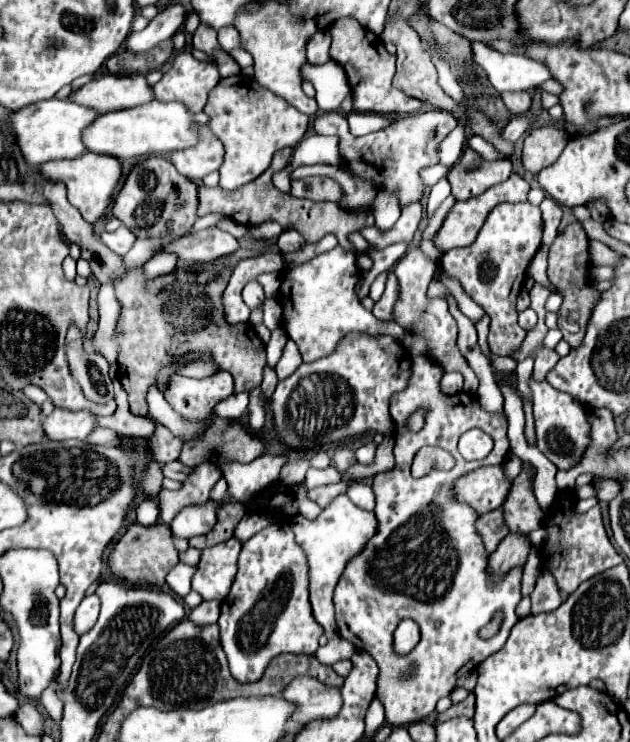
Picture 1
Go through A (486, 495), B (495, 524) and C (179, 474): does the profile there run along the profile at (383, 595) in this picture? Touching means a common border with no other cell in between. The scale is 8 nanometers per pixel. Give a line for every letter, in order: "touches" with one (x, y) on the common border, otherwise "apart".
A: touches (463, 476)
B: touches (482, 535)
C: apart

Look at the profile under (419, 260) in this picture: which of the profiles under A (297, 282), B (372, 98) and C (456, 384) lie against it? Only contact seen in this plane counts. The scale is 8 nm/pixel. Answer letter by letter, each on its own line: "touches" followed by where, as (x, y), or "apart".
A: touches (398, 324)
B: apart
C: touches (460, 373)

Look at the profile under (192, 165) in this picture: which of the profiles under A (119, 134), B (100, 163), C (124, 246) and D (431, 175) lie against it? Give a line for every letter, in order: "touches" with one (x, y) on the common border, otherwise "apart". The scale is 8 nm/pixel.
A: touches (190, 146)
B: apart
C: apart
D: apart

